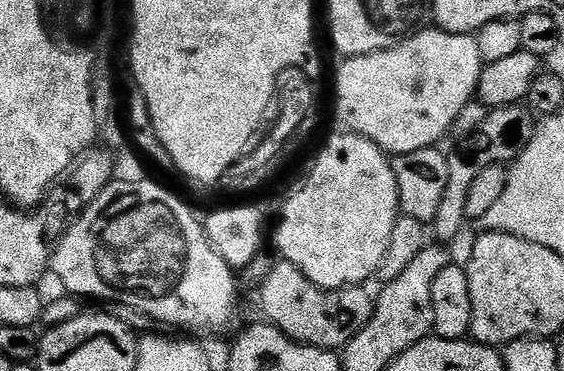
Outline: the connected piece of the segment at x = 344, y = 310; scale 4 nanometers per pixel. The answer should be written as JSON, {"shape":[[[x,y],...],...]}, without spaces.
{"shape":[[[279,261],[279,266],[270,270],[270,275],[262,282],[262,310],[266,313],[265,321],[275,326],[280,332],[287,334],[292,341],[302,346],[318,346],[322,350],[341,351],[360,331],[364,324],[374,316],[375,295],[366,291],[365,285],[347,286],[345,290],[321,290],[297,270],[291,262]]]}

